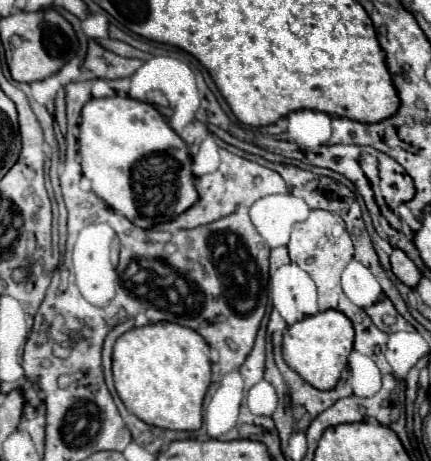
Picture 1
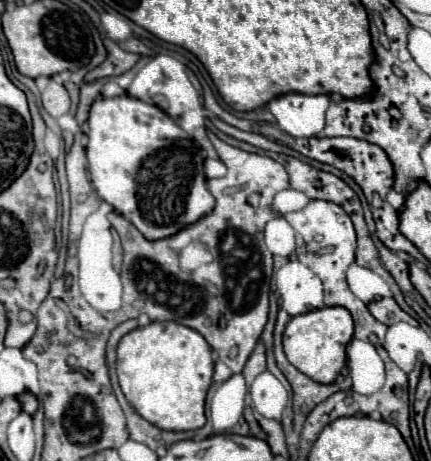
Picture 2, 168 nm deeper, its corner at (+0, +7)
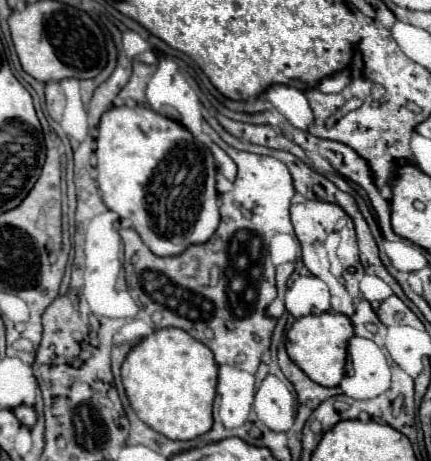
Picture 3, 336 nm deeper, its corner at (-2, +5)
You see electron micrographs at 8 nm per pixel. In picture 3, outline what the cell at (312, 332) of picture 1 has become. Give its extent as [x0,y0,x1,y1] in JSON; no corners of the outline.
[286,312,354,386]

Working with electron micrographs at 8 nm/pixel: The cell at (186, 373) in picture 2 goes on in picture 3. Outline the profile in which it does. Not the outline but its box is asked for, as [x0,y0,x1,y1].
[122,328,218,440]

